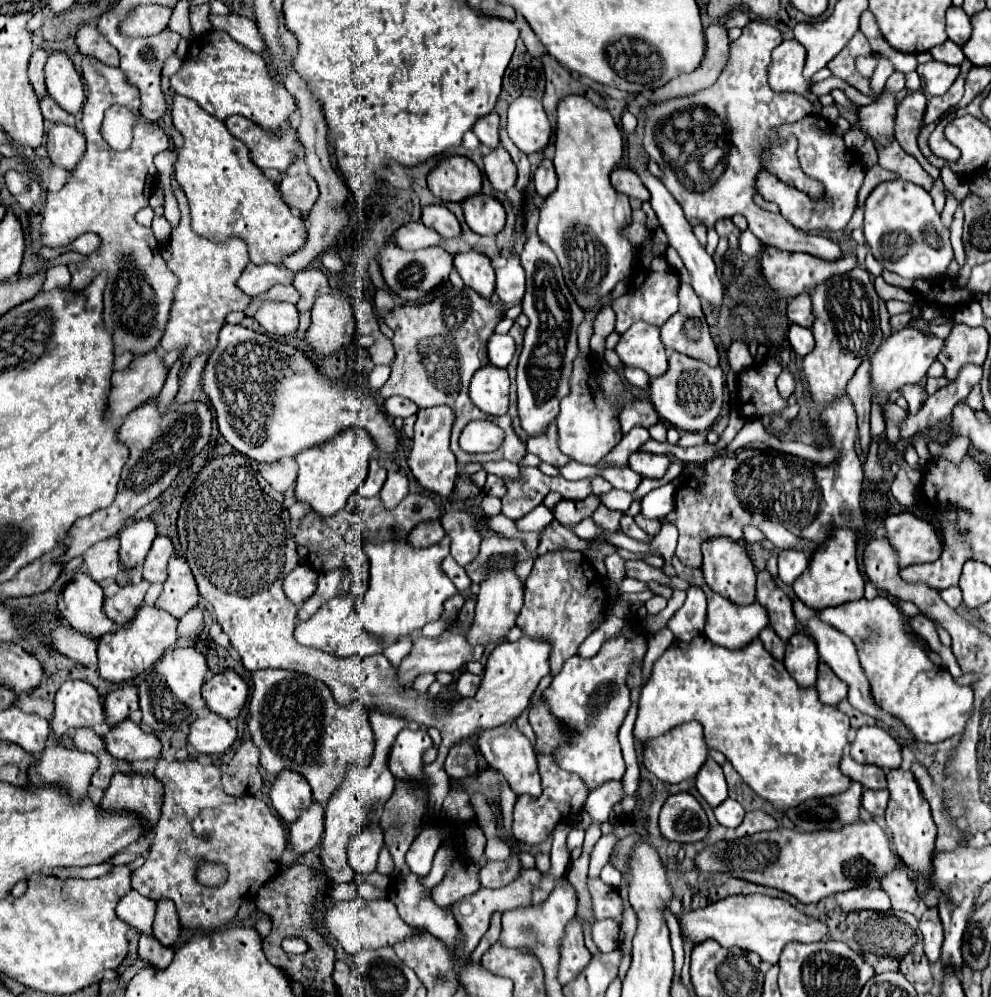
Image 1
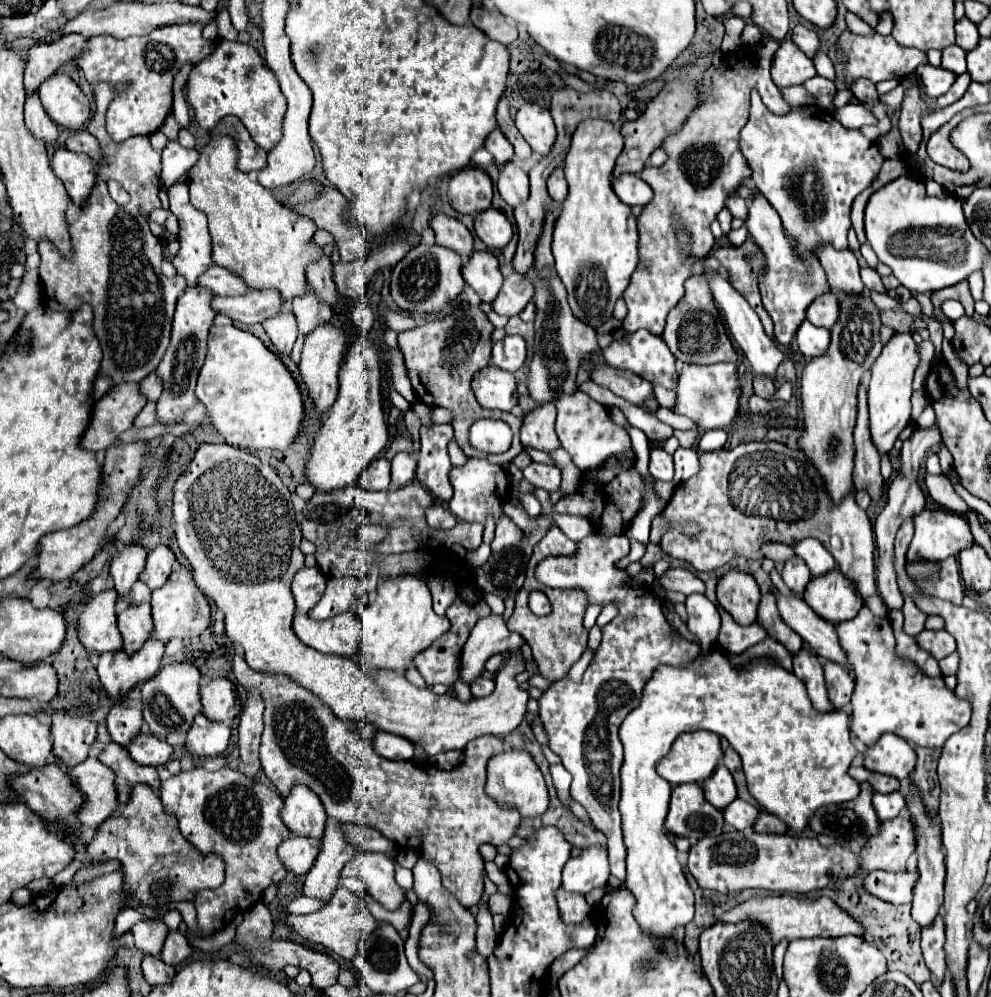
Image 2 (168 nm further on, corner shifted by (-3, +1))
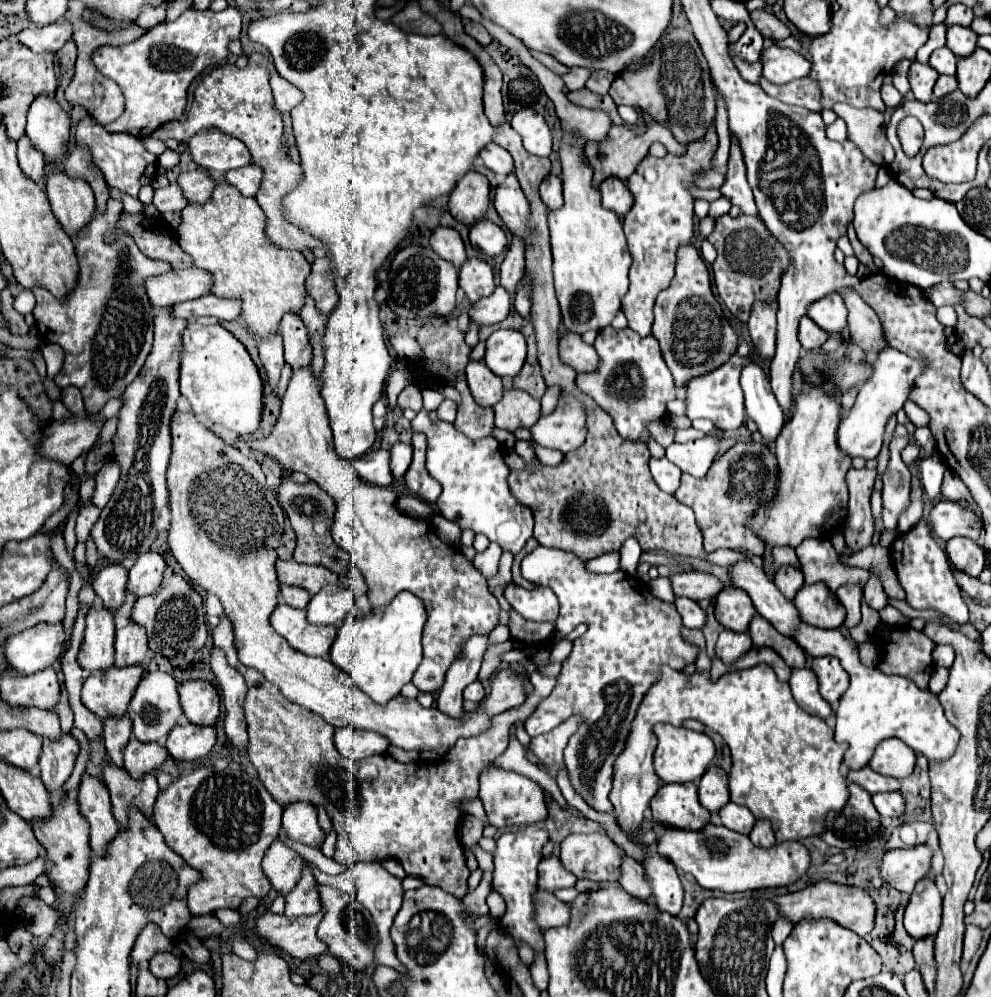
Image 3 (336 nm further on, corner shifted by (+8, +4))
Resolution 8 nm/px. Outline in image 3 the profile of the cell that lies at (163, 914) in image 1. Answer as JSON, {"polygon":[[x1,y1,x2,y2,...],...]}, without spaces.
{"polygon":[[160,953,150,959,150,973,156,975,158,979,168,981,176,977,178,971,180,971,180,959,174,957,172,953]]}

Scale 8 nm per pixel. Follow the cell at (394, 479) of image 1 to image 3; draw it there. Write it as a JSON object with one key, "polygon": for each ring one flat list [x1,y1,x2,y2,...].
{"polygon":[[396,443,390,449,390,453,392,453,392,461,390,461,392,475,394,475,394,479,402,479,402,475,406,473,406,469,412,463,412,445,410,443]]}

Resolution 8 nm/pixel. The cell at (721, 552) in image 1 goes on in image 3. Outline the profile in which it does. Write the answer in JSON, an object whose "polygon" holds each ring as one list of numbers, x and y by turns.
{"polygon":[[728,585,716,597,714,615,724,629,736,631,736,633,746,633,748,623,756,615,756,609,752,607,752,601,748,599,746,591,738,591,736,587]]}

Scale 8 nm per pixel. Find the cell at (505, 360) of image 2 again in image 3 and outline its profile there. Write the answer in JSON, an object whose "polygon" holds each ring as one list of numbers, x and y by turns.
{"polygon":[[498,329,486,339,486,365,498,377,514,377,526,359,526,339,520,331]]}

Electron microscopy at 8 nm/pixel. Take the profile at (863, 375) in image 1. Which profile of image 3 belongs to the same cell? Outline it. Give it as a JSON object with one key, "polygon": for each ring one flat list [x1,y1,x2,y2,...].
{"polygon":[[850,469,846,475,850,489,850,507,846,517,846,545,852,551,860,551,870,545,874,533,874,519,870,511,870,495,874,489,876,471,870,469]]}

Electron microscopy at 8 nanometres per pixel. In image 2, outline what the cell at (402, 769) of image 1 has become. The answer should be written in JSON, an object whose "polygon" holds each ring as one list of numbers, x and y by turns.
{"polygon":[[383,730,375,734,373,746,375,746,375,752,387,760,395,760,395,758,401,760,407,756,413,756,415,752,415,744,409,738,403,738,391,732,383,732]]}

